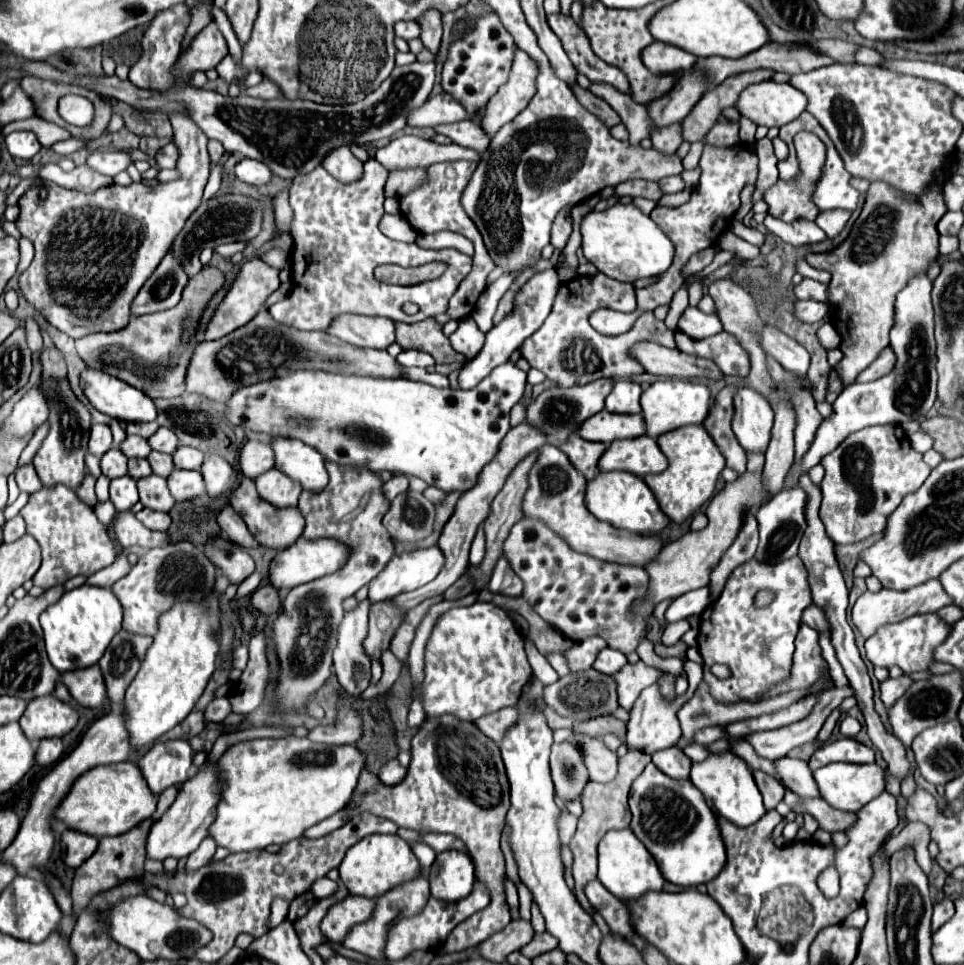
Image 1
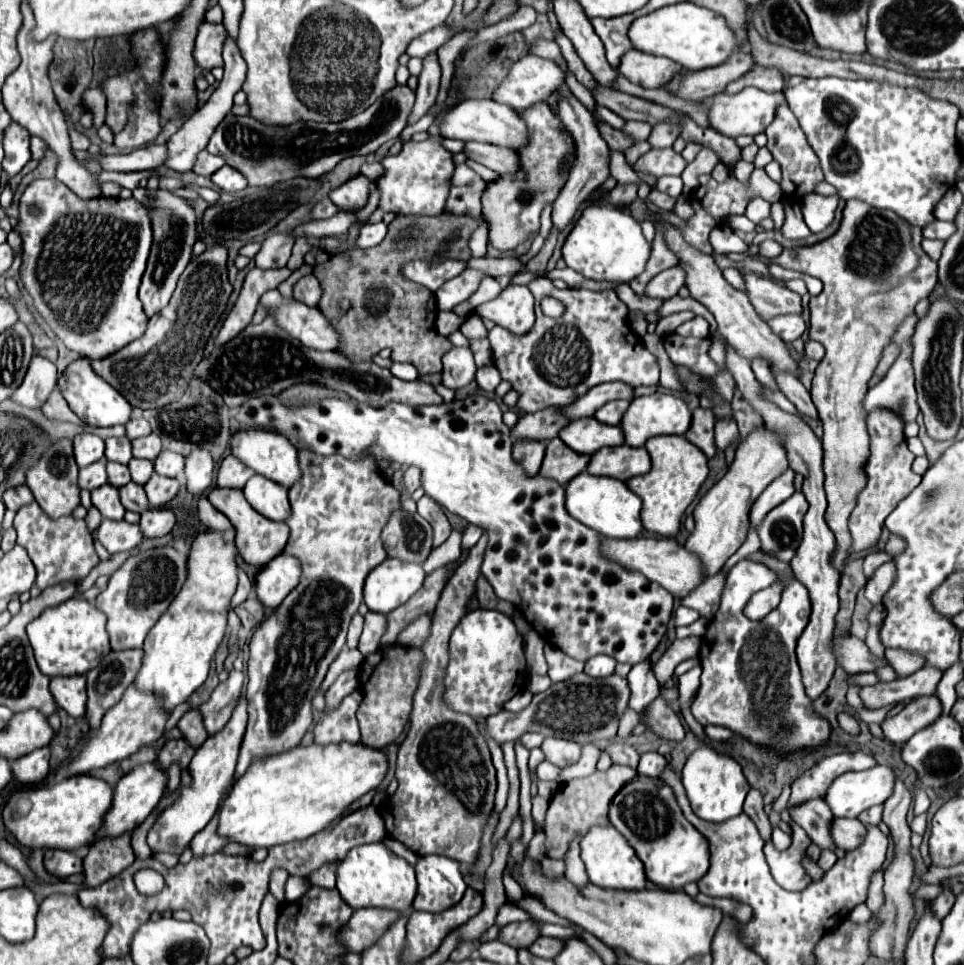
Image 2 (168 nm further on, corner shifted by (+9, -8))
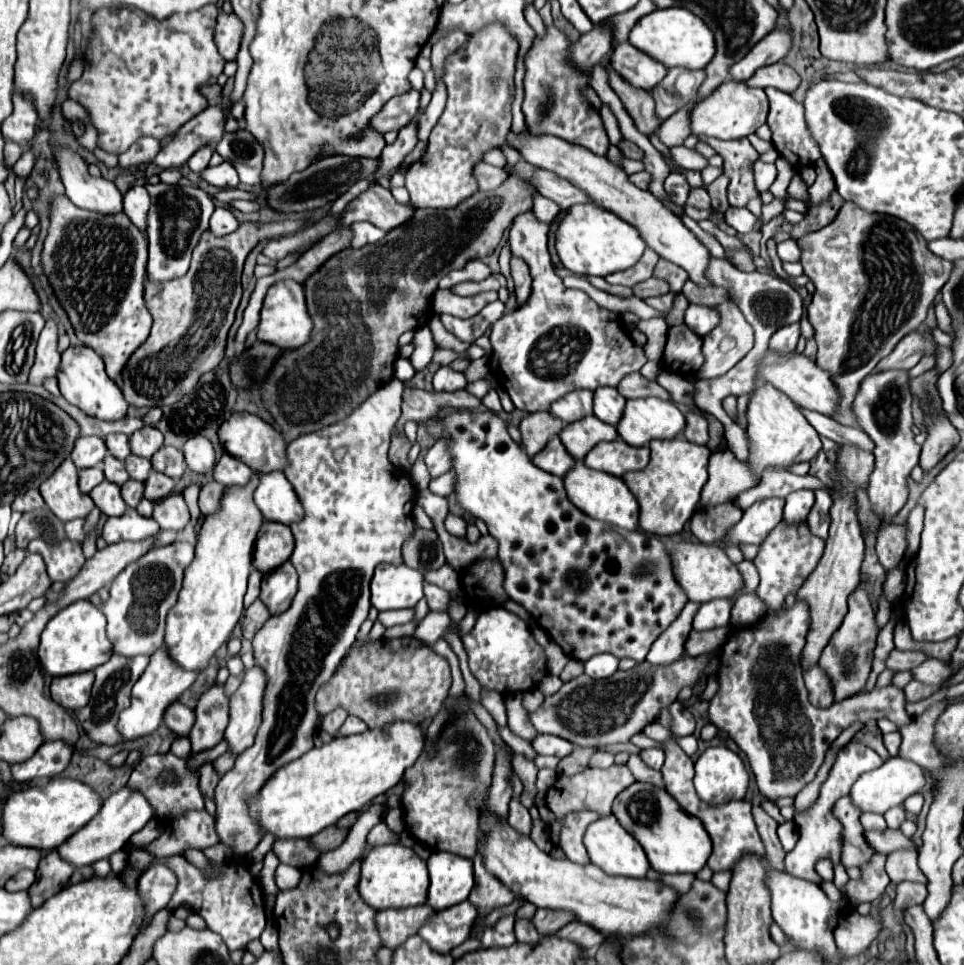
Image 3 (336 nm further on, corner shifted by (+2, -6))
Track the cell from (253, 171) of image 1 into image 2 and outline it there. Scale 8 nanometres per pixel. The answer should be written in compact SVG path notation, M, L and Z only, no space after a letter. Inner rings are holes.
M222 166L220 170L216 170L212 176L210 176L210 180L220 188L220 190L224 190L224 192L238 192L238 190L244 190L248 184L246 184L246 178L240 174L240 172L236 172L234 168L230 168L230 166Z

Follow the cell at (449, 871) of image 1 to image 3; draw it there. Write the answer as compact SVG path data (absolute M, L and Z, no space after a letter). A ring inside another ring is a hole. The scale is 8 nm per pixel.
M433 852L427 860L427 868L429 868L429 880L431 880L427 904L433 910L445 910L469 898L469 892L473 888L473 862L469 858L461 858L451 852Z

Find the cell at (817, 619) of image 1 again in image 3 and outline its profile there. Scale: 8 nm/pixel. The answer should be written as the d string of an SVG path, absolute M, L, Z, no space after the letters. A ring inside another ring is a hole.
M891 650L889 658L885 660L885 666L893 672L899 670L911 670L913 666L919 666L921 662L925 662L927 656L923 652L901 652L901 650Z

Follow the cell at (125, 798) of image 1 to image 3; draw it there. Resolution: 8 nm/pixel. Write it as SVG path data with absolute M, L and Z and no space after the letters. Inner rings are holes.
M55 776L43 786L29 786L9 796L3 812L3 836L17 846L55 850L65 840L69 840L77 830L89 824L99 810L101 796L91 786L73 778Z

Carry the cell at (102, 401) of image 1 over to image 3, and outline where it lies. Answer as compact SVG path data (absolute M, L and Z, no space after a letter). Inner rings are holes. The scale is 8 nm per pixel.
M71 346L63 352L61 356L61 370L57 374L61 394L67 402L73 406L81 408L85 414L105 420L105 422L115 422L127 416L129 402L125 402L119 386L107 376L103 360L89 348L85 346Z

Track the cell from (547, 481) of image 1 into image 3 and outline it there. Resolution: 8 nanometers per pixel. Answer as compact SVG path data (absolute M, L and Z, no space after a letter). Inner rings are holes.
M679 542L675 550L669 550L669 558L673 564L675 580L685 590L685 594L691 602L703 604L713 598L729 598L743 586L737 566L727 558L723 548L719 548L719 546L701 544L701 542L697 542L697 544Z

